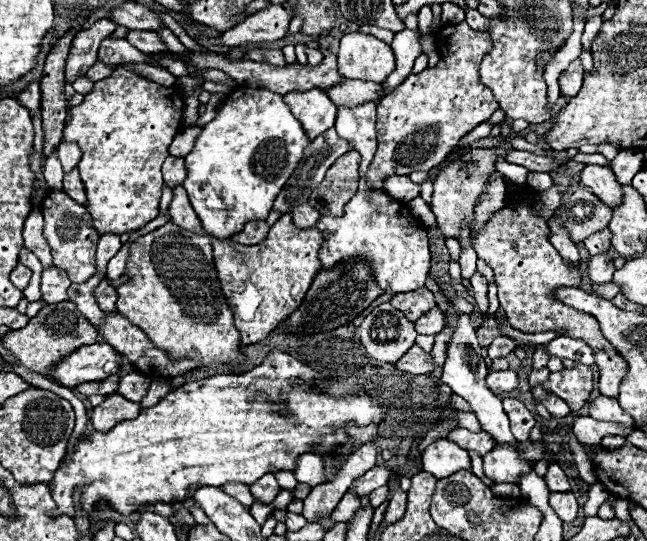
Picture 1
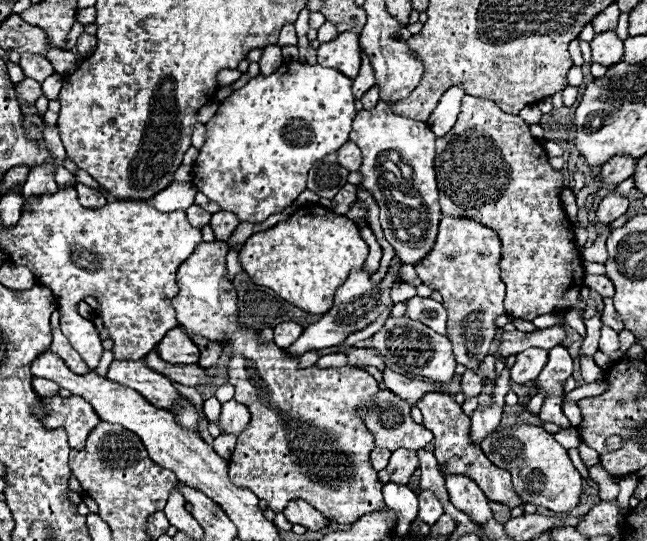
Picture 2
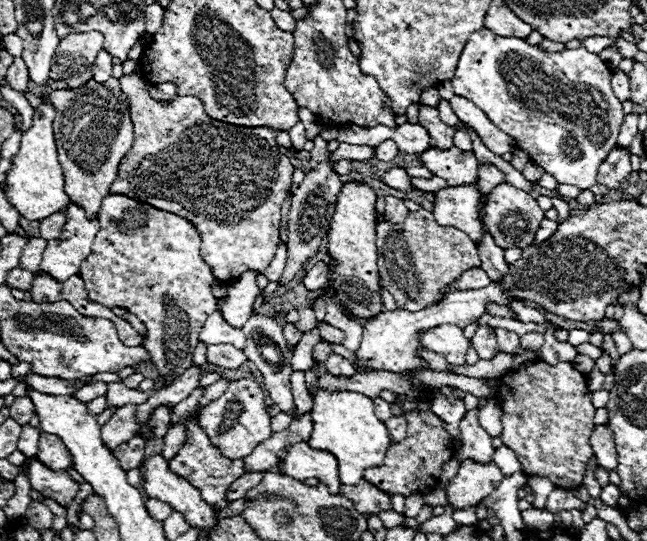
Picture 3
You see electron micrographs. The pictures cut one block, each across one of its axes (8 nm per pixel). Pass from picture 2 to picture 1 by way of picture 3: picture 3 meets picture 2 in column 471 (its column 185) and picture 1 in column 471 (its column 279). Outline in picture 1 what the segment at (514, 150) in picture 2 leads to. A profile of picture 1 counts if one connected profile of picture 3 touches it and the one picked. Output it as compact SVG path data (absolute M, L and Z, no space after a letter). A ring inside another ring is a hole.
M502 140L496 148L472 148L472 146L456 146L456 150L440 164L442 168L434 176L434 194L432 194L432 212L436 214L438 228L444 238L460 238L462 224L472 228L474 222L474 204L478 202L480 194L486 192L490 184L490 176L496 174L494 164L498 160L506 160L506 154L514 150L508 140ZM512 188L508 192L506 204L496 210L474 236L470 234L472 248L476 250L478 260L484 260L496 274L498 298L506 312L510 326L522 332L564 332L570 338L582 338L592 350L596 358L596 366L600 370L598 390L602 396L616 398L618 386L626 374L624 358L610 346L610 342L602 336L598 320L586 312L572 310L554 298L556 290L562 286L580 288L582 284L582 268L566 264L558 250L550 244L550 228L548 220L536 214L536 190Z

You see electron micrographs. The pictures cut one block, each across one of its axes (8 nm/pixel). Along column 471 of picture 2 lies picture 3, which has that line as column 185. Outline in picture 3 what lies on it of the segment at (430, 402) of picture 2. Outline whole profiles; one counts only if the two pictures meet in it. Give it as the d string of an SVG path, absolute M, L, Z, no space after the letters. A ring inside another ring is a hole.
M188 420L186 422L186 442L182 446L182 450L176 454L176 458L170 460L170 470L174 474L180 474L182 478L186 478L192 486L198 486L202 498L214 506L216 510L222 510L228 502L226 502L226 492L228 486L240 478L244 474L244 462L242 460L230 460L226 456L220 454L220 450L210 442L208 434L198 426L196 420Z

